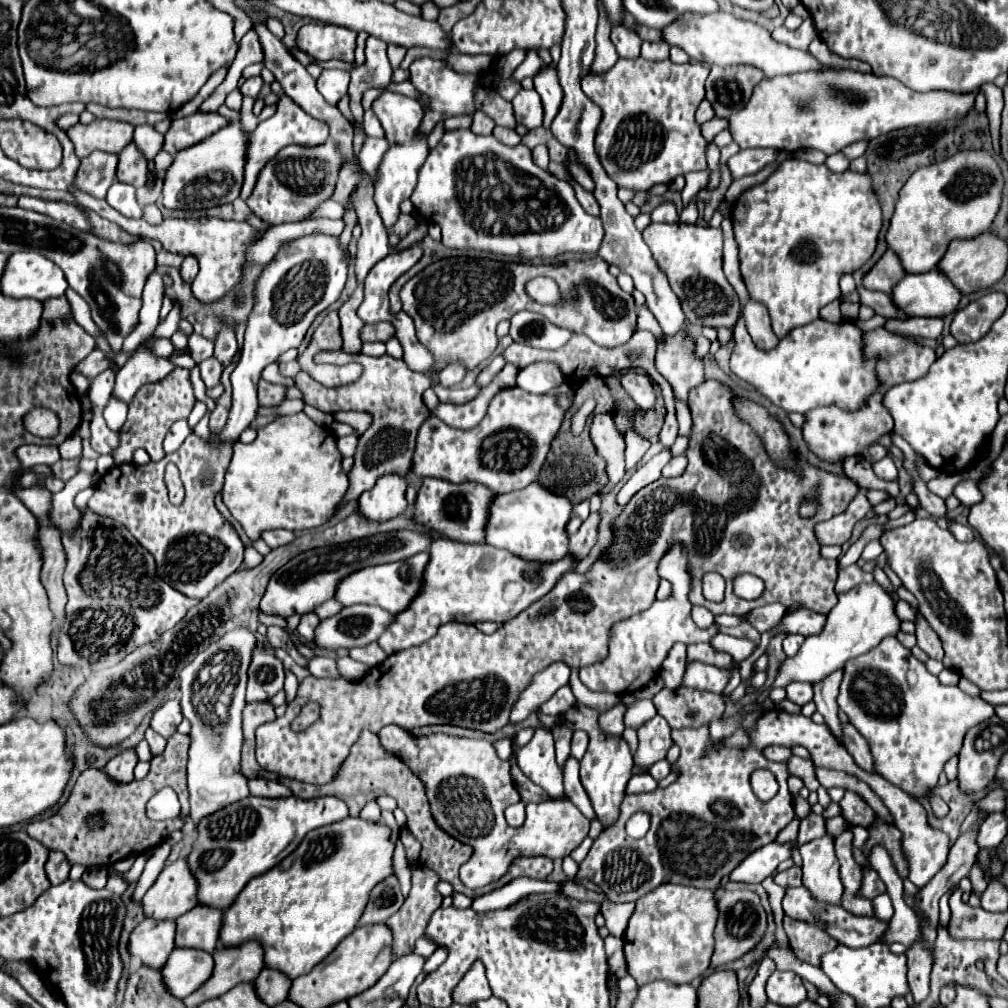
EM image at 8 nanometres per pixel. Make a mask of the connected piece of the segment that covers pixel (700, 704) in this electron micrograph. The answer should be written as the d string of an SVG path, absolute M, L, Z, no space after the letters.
M680 687L676 691L662 689L662 693L654 697L654 705L674 729L708 725L712 719L722 717L726 707L722 695L692 691L688 687Z

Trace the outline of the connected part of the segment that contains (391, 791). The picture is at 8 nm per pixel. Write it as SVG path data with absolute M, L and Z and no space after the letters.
M362 731L360 733L358 741L352 745L350 757L346 759L340 775L332 783L328 783L328 785L306 785L306 783L296 783L296 781L288 779L288 787L294 791L294 795L304 797L304 799L322 797L322 795L334 795L334 797L342 799L348 805L352 817L356 817L360 813L360 809L368 801L372 801L372 799L376 799L380 795L394 797L396 803L398 803L398 807L408 817L408 829L412 831L412 835L422 845L420 863L426 865L426 867L430 867L432 871L436 871L440 875L440 879L448 881L458 893L464 893L464 895L468 895L472 899L488 893L486 887L482 887L482 889L468 889L468 887L462 885L462 881L458 879L458 867L464 865L472 857L472 847L466 847L464 843L452 839L448 833L444 833L434 823L434 819L430 815L430 807L428 807L428 799L426 799L422 781L400 759L396 759L392 753L384 751L380 747L380 741L378 741L378 737L374 733L370 733L370 731Z

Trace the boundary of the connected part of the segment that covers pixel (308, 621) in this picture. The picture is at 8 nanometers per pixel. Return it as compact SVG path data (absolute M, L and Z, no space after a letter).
M306 613L306 615L302 615L302 621L300 621L300 625L298 625L298 635L304 637L308 643L312 643L314 637L316 637L314 631L316 631L318 623L320 623L320 619L318 619L316 613Z

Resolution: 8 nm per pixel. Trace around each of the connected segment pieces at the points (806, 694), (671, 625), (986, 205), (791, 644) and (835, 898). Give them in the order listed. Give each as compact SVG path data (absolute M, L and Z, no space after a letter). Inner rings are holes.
M792 683L792 685L786 687L786 691L788 691L786 699L792 701L792 703L796 703L796 705L800 705L800 707L806 705L806 703L810 703L812 695L814 695L810 683Z
M672 545L666 555L658 563L658 575L672 583L672 593L664 601L654 601L650 609L638 613L626 621L620 621L612 627L610 633L610 653L604 661L594 663L590 667L582 667L582 683L592 691L608 691L608 693L634 693L642 689L650 679L660 673L662 661L666 659L668 651L674 643L682 641L690 643L710 643L710 639L718 633L716 627L702 631L696 629L690 609L692 603L688 601L688 593L692 589L692 577L688 571L688 551L680 545Z
M962 151L940 163L918 169L902 187L890 229L888 247L898 253L908 273L926 273L938 267L952 239L986 233L1002 203L1004 177L996 157L986 151Z
M788 635L788 637L784 639L784 653L786 653L788 657L796 655L798 649L800 649L800 645L802 645L802 641L804 641L802 635Z
M824 835L800 847L804 887L812 893L818 903L840 905L844 885L838 875L838 859L834 855L834 839ZM816 869L818 875L812 871Z

